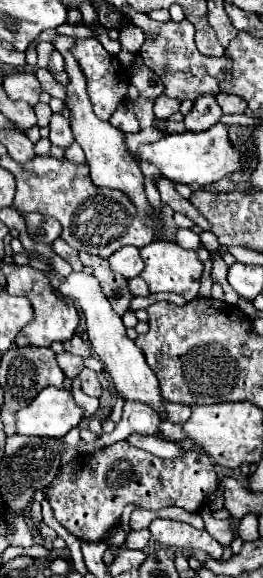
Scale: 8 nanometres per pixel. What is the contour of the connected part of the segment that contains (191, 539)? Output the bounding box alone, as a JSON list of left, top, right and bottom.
[150,520,222,560]

